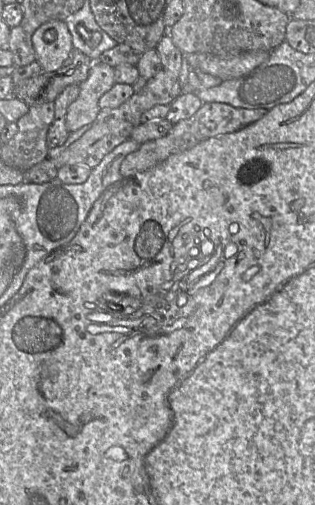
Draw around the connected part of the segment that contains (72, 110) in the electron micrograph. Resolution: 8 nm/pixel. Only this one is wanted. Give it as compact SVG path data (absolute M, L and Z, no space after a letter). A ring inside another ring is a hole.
M101 62L93 63L87 79L79 84L77 99L68 108L66 126L69 133L95 121L100 112L100 98L113 87L114 77L114 68Z

